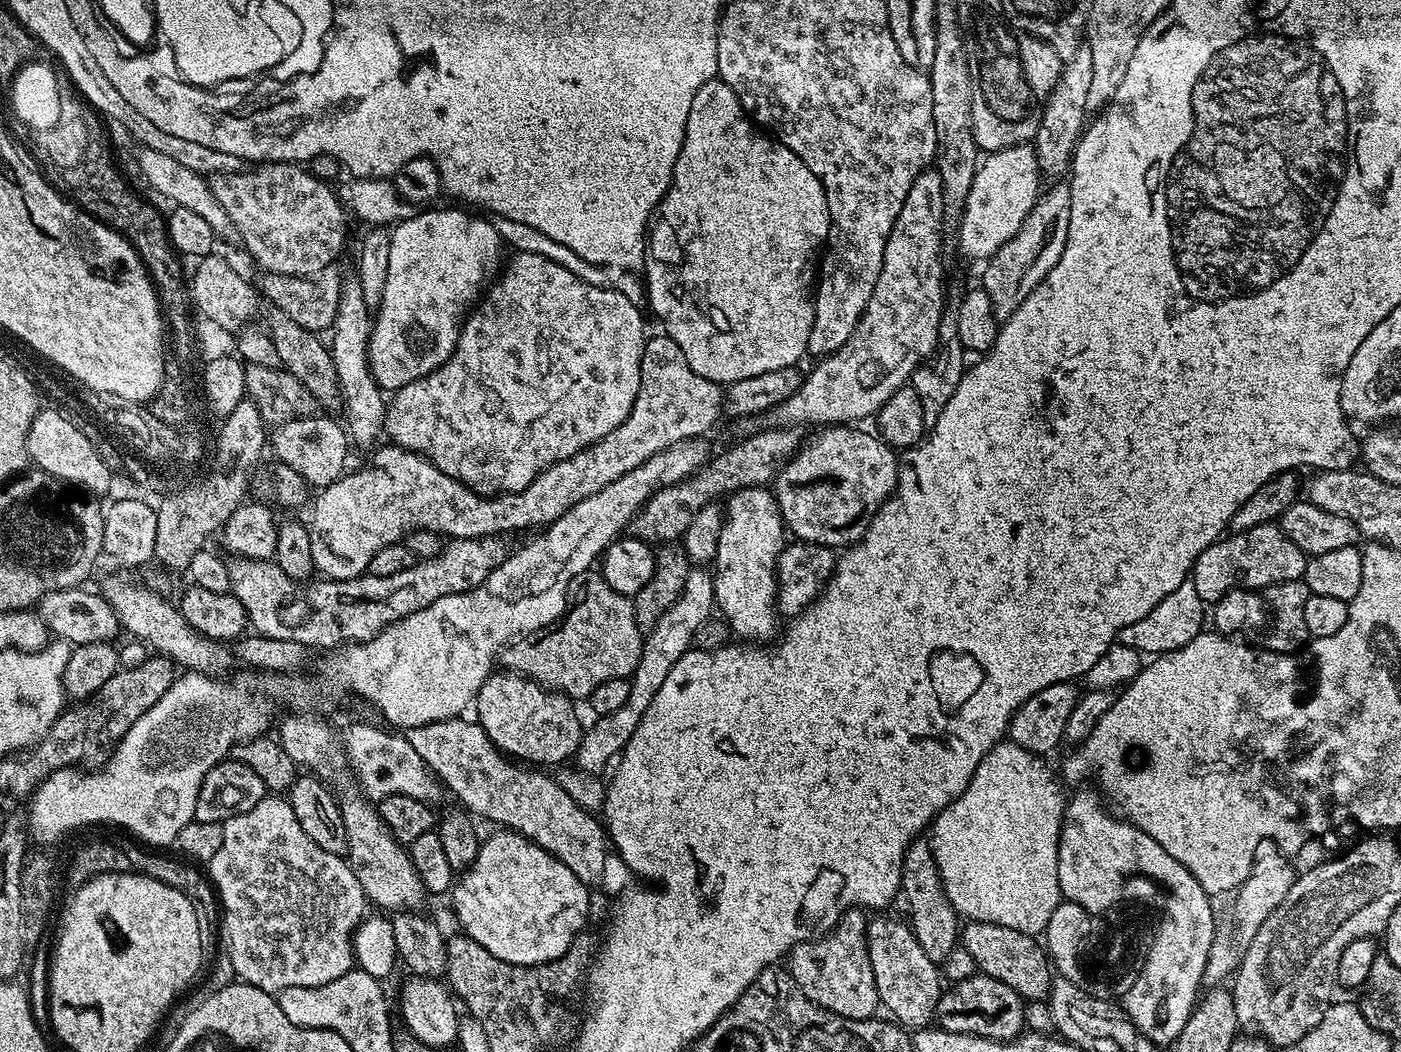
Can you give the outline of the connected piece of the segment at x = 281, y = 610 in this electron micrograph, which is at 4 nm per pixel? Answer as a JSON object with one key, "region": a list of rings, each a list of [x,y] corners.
{"region":[[[498,536],[449,539],[433,560],[413,563],[402,574],[365,574],[352,580],[320,578],[317,584],[308,582],[303,586],[282,574],[275,559],[232,558],[227,566],[231,593],[242,602],[255,635],[302,643],[308,650],[336,650],[346,644],[373,640],[386,626],[438,602],[438,598],[473,592],[510,555],[504,542]]]}

